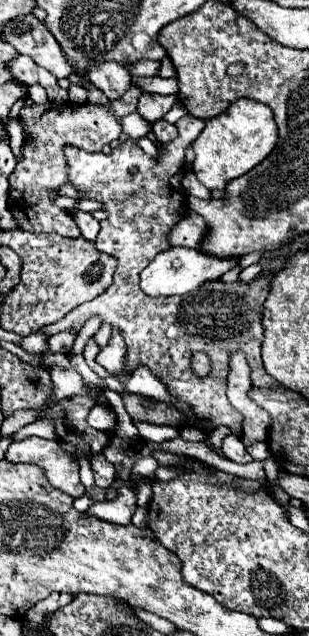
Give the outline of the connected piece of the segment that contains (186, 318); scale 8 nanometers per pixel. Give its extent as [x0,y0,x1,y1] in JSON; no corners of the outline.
[42,114,278,436]

